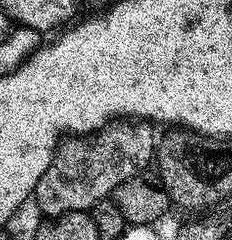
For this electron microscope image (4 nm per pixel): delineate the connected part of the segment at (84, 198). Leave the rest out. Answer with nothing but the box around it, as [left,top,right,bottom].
[33,120,157,216]

